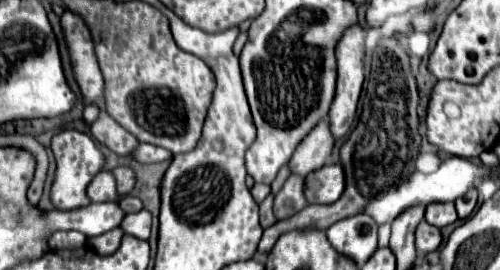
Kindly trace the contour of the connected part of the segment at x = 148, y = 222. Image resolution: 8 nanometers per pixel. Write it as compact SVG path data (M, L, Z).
M142 209L138 213L130 213L130 215L124 217L124 223L120 227L124 229L124 233L148 241L150 239L150 229L152 229L152 215L146 209Z

